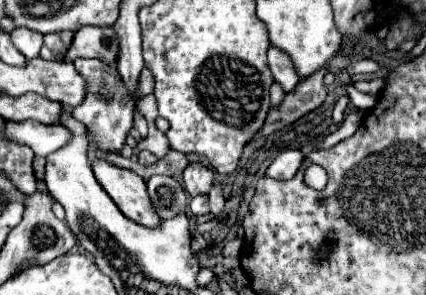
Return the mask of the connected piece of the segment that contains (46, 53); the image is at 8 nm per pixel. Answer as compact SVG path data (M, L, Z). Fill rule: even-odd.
M51 32L45 36L45 44L41 48L41 56L45 60L59 60L63 58L67 46L71 44L73 32Z

